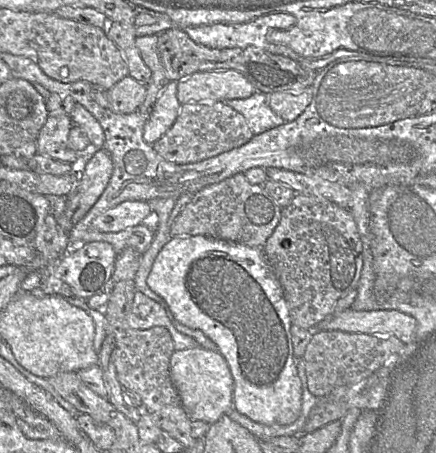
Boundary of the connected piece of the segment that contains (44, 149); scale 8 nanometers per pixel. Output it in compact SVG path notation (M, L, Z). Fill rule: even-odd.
M50 115L37 138L37 153L64 163L81 165L82 155L68 147L68 136L73 126L74 123L69 115Z

